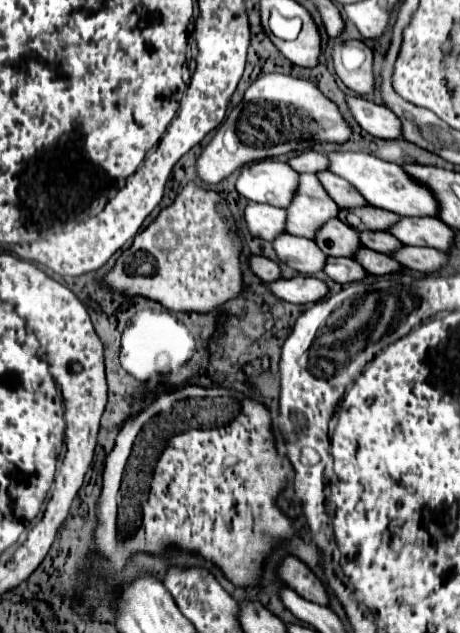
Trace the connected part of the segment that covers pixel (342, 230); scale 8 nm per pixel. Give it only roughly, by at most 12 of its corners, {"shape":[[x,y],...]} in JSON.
{"shape":[[339,219],[319,229],[315,241],[331,257],[353,257],[363,247],[359,231]]}

